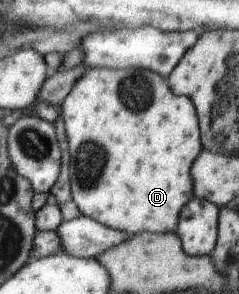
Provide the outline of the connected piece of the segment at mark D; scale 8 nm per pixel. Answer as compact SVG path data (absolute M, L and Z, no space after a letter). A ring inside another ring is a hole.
M87 69L78 78L78 82L72 86L68 96L60 104L59 115L64 120L64 130L66 130L66 138L68 139L72 198L81 214L110 228L126 231L129 236L144 231L151 233L176 233L180 211L194 197L190 168L192 168L192 162L198 158L198 155L203 150L198 116L196 116L196 109L194 104L192 104L192 99L186 95L174 94L168 86L167 78L160 76L155 71L146 69Z

